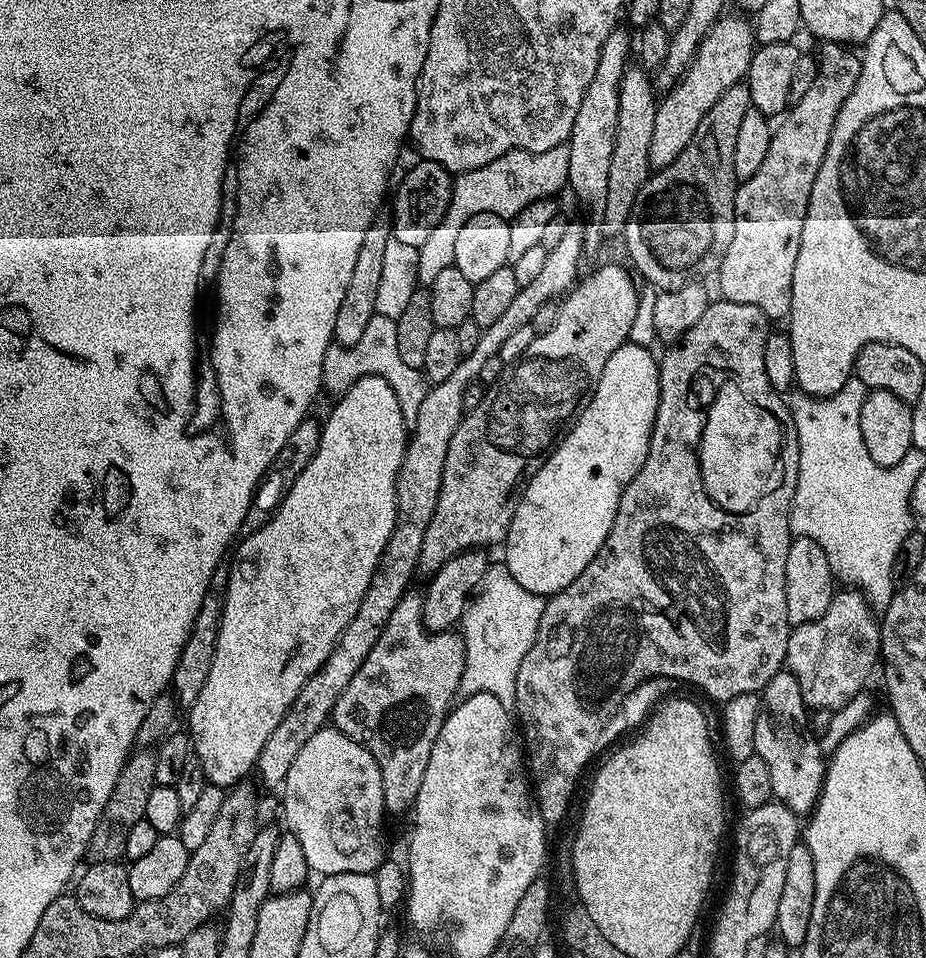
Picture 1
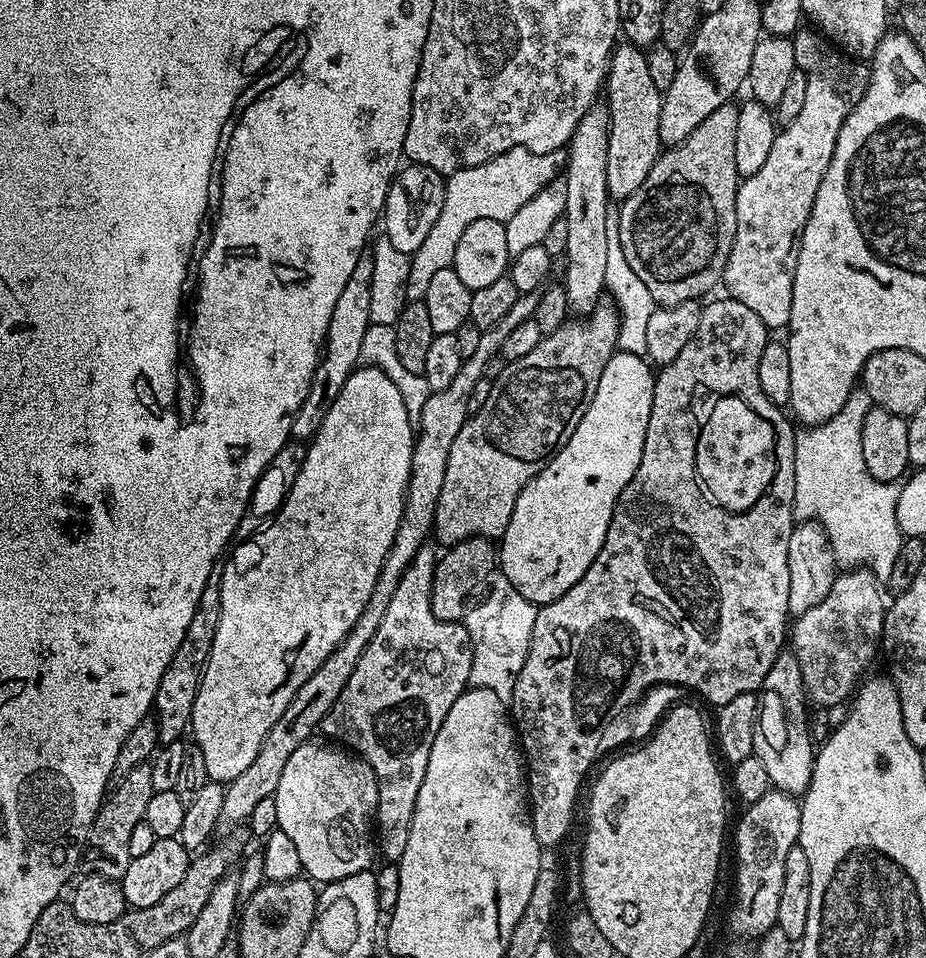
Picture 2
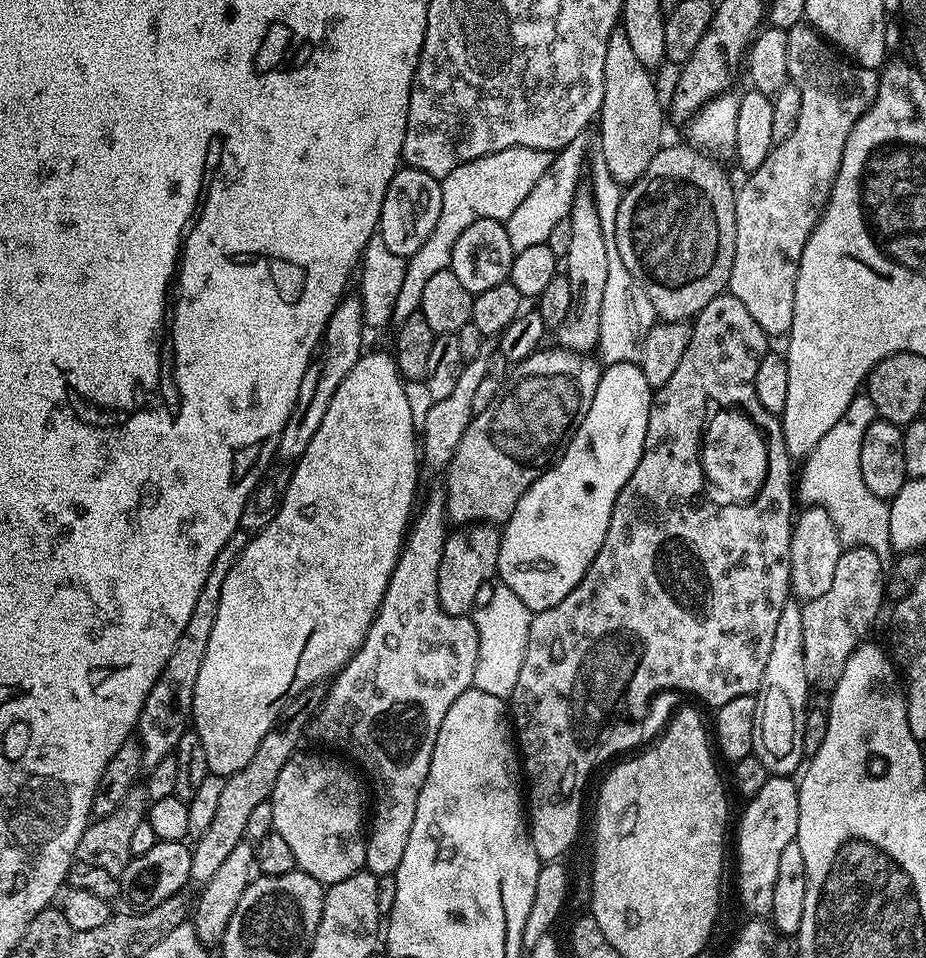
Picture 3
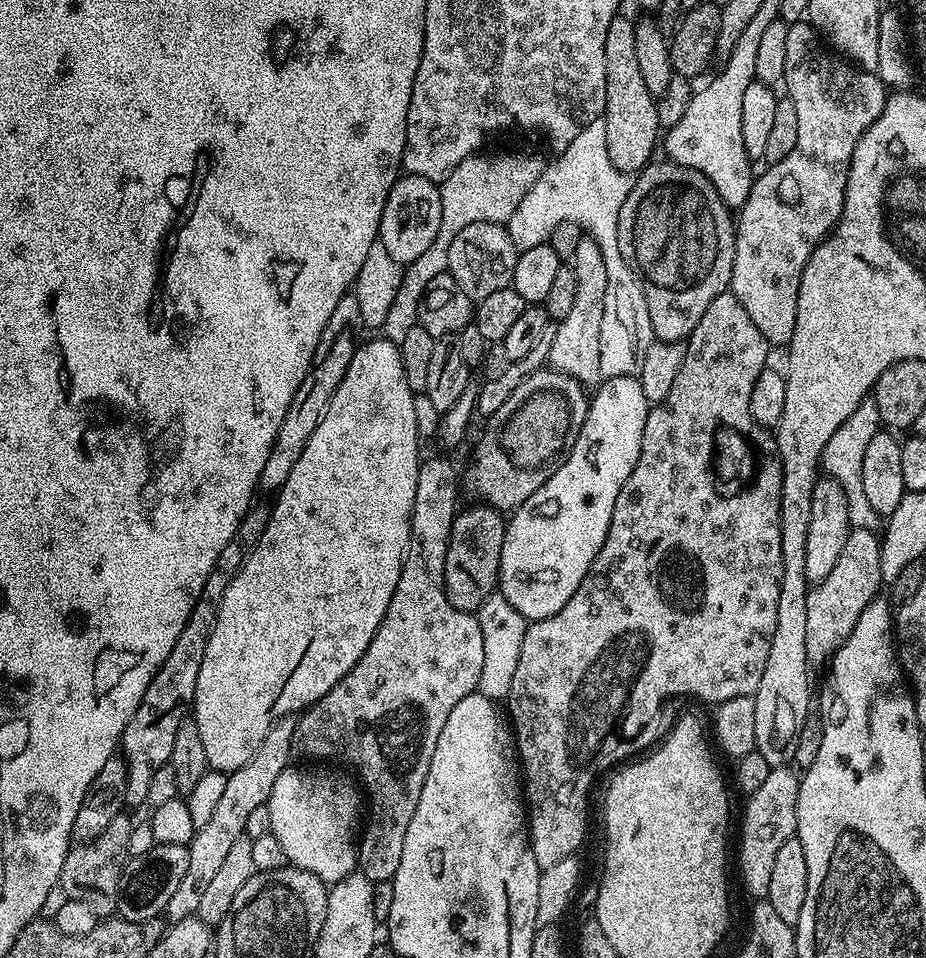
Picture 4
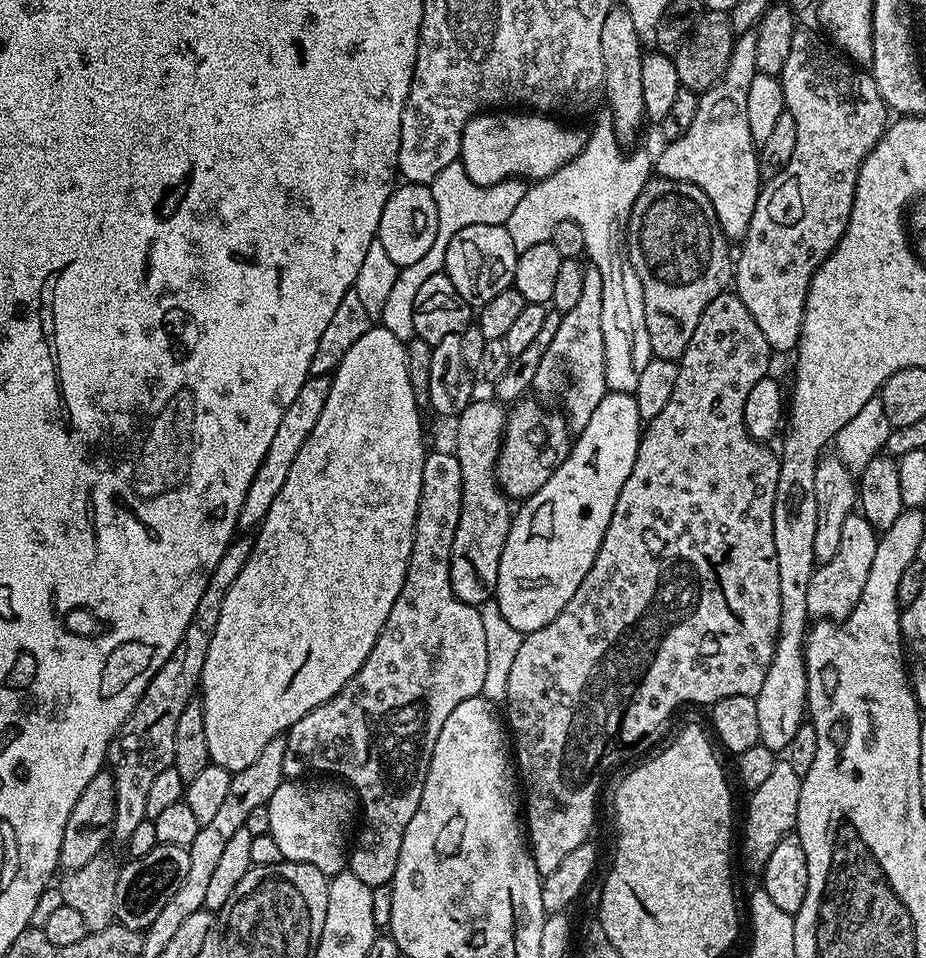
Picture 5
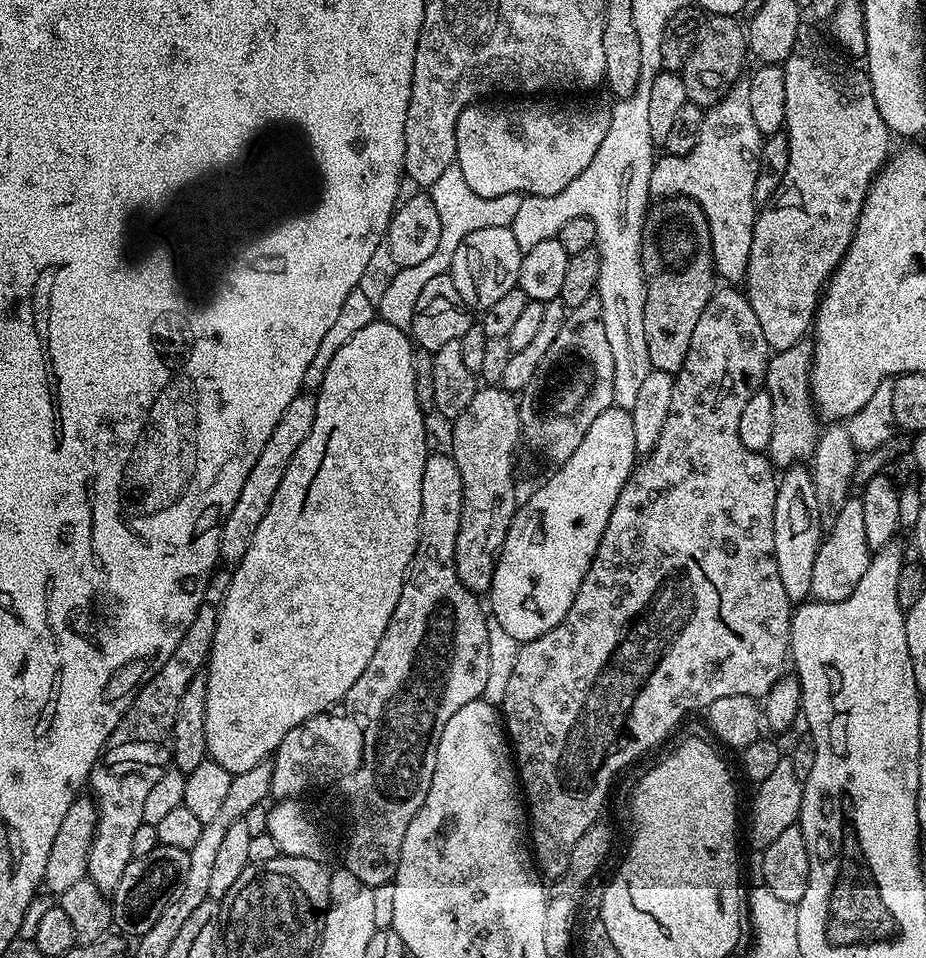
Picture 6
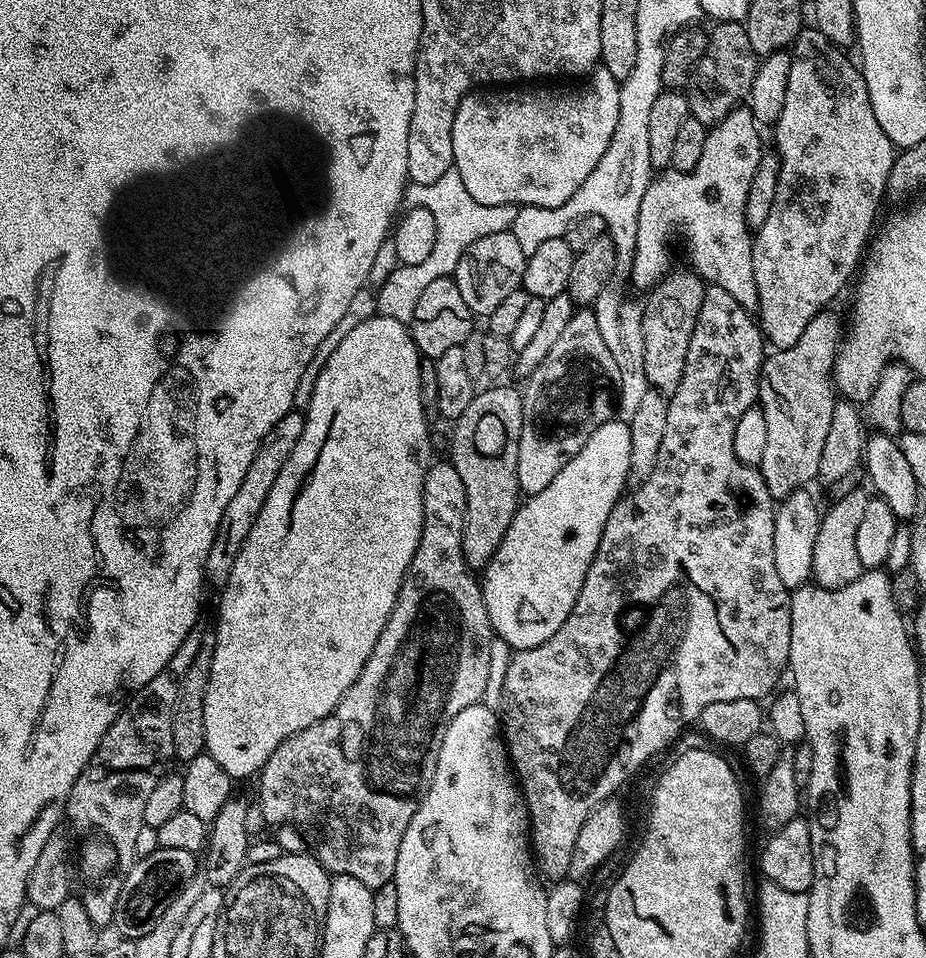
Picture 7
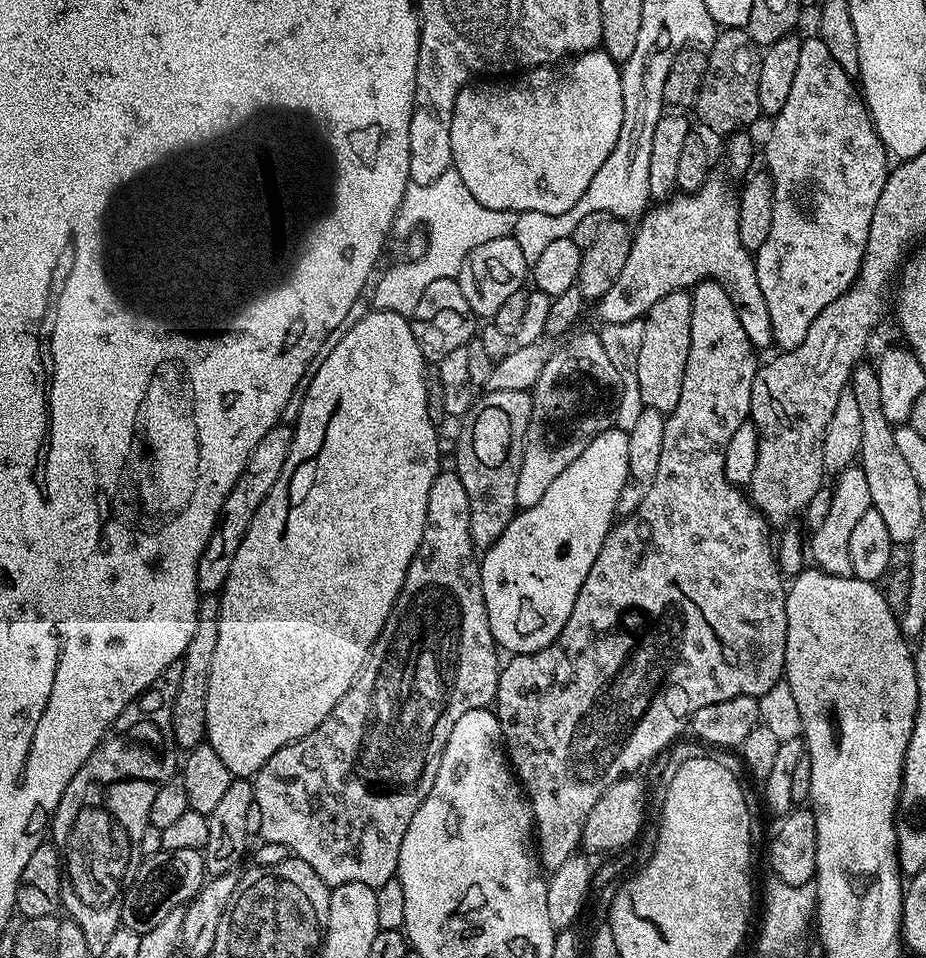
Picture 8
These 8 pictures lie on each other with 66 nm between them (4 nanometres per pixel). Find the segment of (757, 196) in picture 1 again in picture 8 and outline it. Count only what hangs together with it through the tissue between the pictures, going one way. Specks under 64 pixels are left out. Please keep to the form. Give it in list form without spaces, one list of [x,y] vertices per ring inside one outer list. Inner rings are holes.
[[[812,34],[812,37],[801,39],[798,50],[798,70],[794,74],[794,83],[790,94],[786,97],[786,103],[782,110],[771,121],[772,129],[768,132],[768,141],[764,144],[764,160],[766,171],[772,176],[774,182],[774,219],[770,225],[770,235],[766,242],[754,254],[756,261],[756,273],[758,274],[758,286],[762,286],[762,294],[766,298],[766,306],[770,310],[770,326],[772,327],[772,339],[775,347],[780,350],[787,350],[798,346],[802,338],[806,338],[806,330],[810,330],[814,318],[834,302],[848,287],[856,280],[860,267],[864,261],[866,250],[866,238],[870,234],[870,218],[874,218],[874,206],[878,206],[878,197],[882,194],[882,186],[886,186],[886,178],[890,171],[890,157],[884,144],[878,138],[876,127],[872,124],[872,116],[868,112],[868,105],[864,103],[861,89],[853,77],[838,66],[838,61],[830,54],[826,42],[822,42],[819,35]]]

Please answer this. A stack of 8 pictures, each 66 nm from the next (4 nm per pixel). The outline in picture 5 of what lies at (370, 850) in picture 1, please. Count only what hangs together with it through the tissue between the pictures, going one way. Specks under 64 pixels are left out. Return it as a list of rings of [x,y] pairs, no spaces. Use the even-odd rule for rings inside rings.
[[[285,778],[278,786],[278,790],[274,790],[274,794],[268,799],[270,824],[267,835],[272,836],[274,842],[278,842],[278,850],[282,850],[284,859],[314,866],[318,870],[322,870],[324,876],[331,878],[345,871],[346,865],[349,863],[350,836],[348,840],[348,827],[352,824],[352,811],[355,808],[357,811],[358,804],[353,793],[343,783],[337,782],[335,779],[300,779],[304,778]]]

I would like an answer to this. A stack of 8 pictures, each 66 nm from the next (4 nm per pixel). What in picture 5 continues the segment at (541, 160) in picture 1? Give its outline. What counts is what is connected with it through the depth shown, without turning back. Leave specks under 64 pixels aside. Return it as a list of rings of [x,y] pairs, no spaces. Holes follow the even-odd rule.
[[[455,160],[450,162],[450,166],[446,166],[446,170],[442,170],[442,174],[438,174],[432,179],[430,187],[435,205],[438,208],[437,238],[430,250],[426,251],[426,254],[418,262],[399,269],[394,287],[391,288],[390,295],[387,296],[386,304],[382,307],[378,319],[379,327],[390,330],[390,334],[394,334],[394,338],[405,342],[413,339],[416,335],[414,330],[414,297],[418,295],[420,287],[426,283],[426,278],[434,278],[434,274],[444,272],[446,246],[450,242],[450,238],[454,238],[454,234],[458,234],[458,230],[462,230],[462,226],[507,225],[510,213],[514,211],[514,206],[518,206],[526,184],[519,178],[513,178],[483,188],[474,183],[466,174],[463,164],[459,160]]]

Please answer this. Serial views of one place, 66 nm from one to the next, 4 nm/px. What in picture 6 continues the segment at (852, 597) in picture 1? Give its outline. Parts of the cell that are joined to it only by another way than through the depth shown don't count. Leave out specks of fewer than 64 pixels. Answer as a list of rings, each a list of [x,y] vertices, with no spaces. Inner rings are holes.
[[[850,498],[831,517],[832,529],[820,541],[820,549],[814,558],[814,571],[810,574],[812,600],[826,602],[842,602],[854,594],[854,586],[862,582],[862,574],[866,574],[868,563],[872,561],[872,552],[866,542],[866,526],[862,511],[862,502],[858,498]]]

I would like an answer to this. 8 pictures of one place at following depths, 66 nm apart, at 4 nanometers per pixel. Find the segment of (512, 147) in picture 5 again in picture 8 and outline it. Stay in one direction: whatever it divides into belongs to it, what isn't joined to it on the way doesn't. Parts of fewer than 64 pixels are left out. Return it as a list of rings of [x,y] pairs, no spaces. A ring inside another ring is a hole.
[[[593,50],[581,52],[579,56],[573,56],[559,64],[521,71],[511,78],[488,78],[483,82],[465,84],[454,102],[454,114],[450,122],[450,146],[452,147],[452,167],[458,170],[458,174],[462,174],[462,182],[466,190],[470,190],[470,194],[474,194],[474,198],[490,210],[510,210],[517,214],[537,212],[551,216],[566,214],[566,210],[570,210],[570,206],[574,206],[578,198],[586,194],[586,186],[590,186],[590,181],[594,179],[594,174],[598,174],[602,162],[610,158],[610,150],[614,150],[614,142],[618,142],[618,134],[622,134],[624,103],[622,102],[621,71],[621,65],[612,60],[610,54],[602,50]]]

